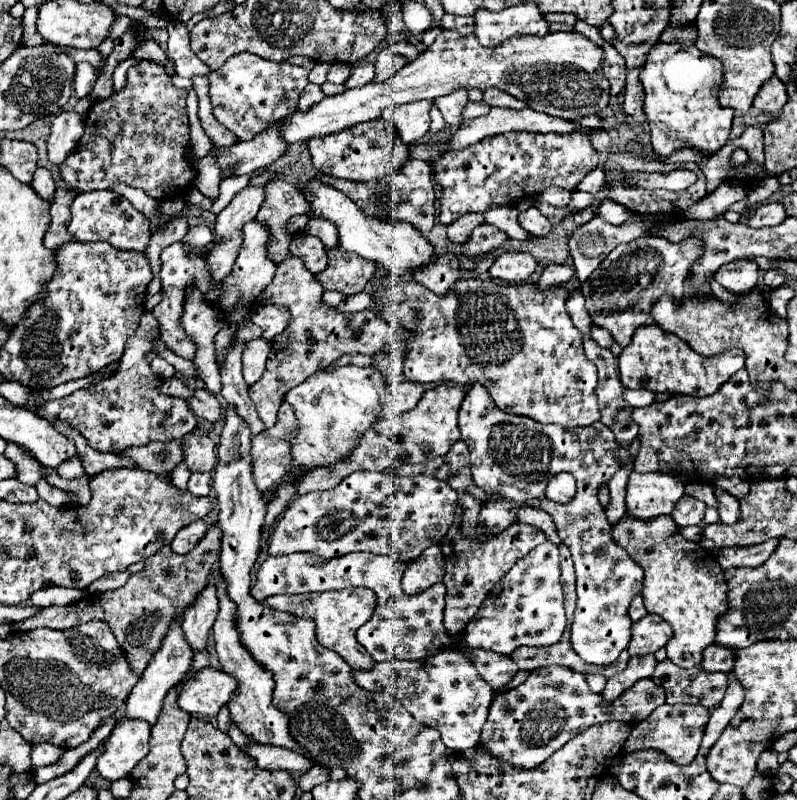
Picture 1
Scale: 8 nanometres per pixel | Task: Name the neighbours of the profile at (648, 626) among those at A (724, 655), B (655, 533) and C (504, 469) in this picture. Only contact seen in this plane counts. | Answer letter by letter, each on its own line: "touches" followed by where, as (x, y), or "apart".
A: apart
B: touches (667, 623)
C: touches (631, 635)

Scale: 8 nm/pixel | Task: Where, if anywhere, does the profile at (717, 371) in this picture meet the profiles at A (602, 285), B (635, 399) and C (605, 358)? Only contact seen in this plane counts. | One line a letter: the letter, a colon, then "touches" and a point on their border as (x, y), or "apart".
A: touches (634, 331)
B: touches (641, 388)
C: touches (618, 375)

